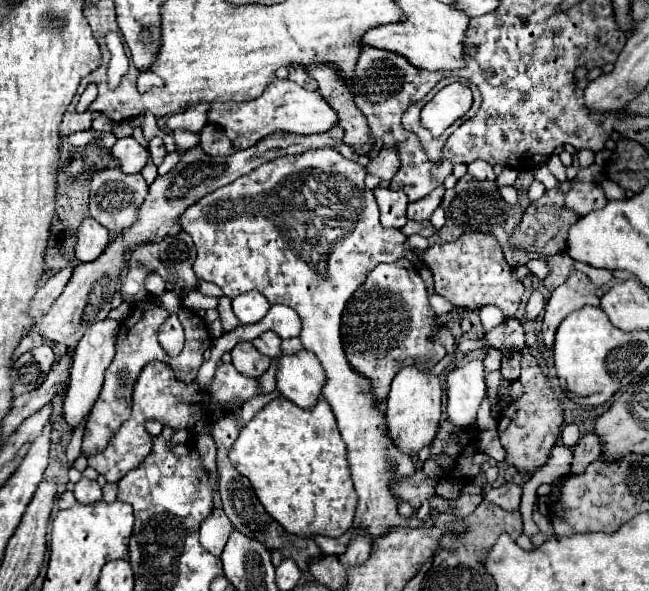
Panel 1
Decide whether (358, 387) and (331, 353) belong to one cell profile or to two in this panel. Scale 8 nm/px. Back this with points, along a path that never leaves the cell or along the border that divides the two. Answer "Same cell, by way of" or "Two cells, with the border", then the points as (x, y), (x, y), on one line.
Same cell, by way of (340, 377)

